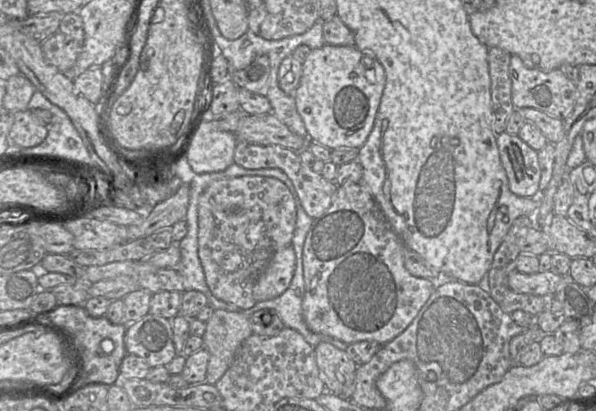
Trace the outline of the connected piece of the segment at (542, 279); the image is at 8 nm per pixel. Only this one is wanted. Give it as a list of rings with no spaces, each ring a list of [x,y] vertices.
[[[513,270],[508,276],[508,285],[516,293],[543,297],[555,293],[561,277],[551,271],[524,274]]]

